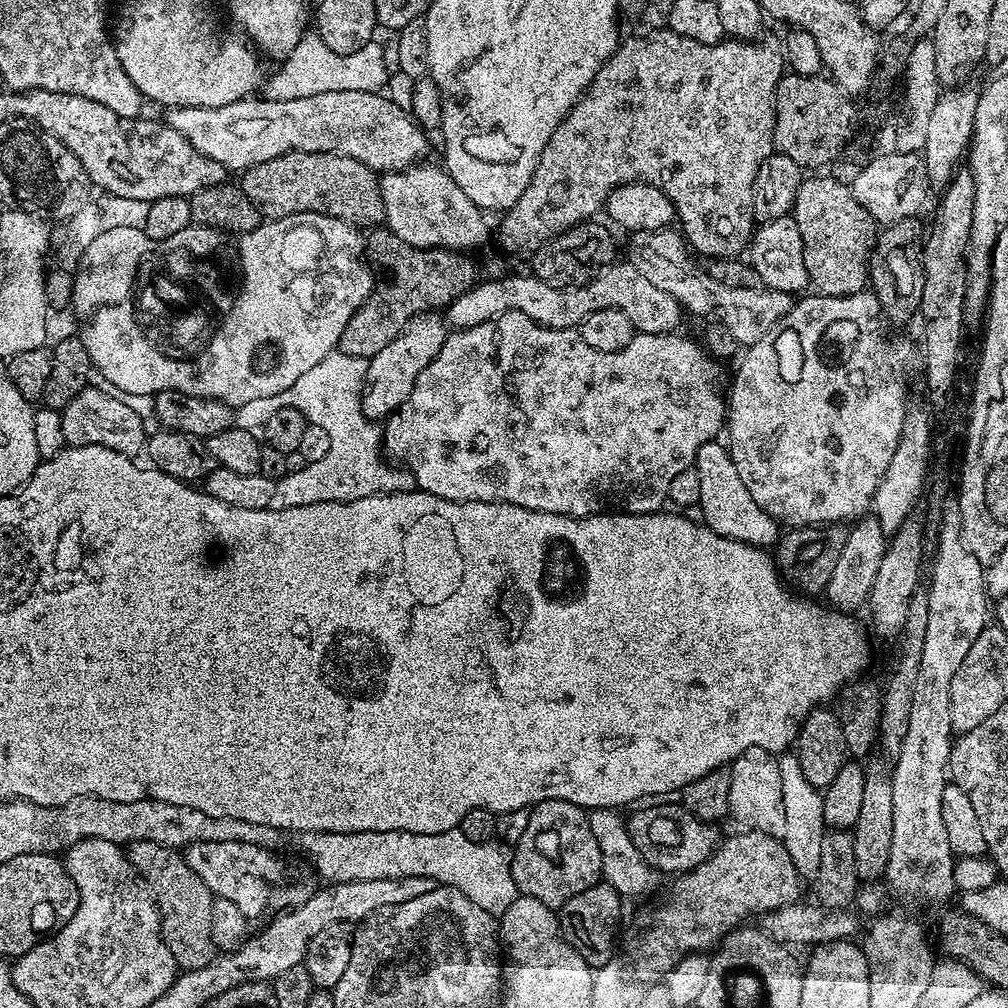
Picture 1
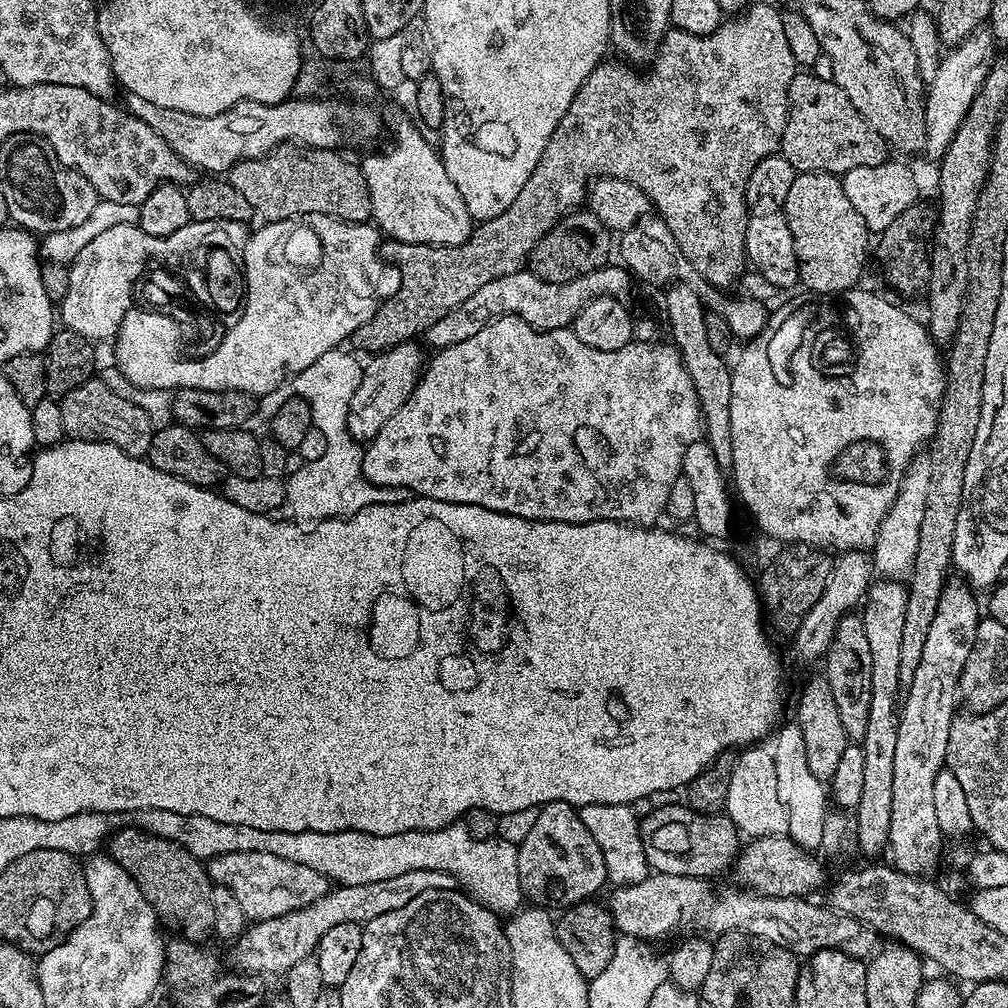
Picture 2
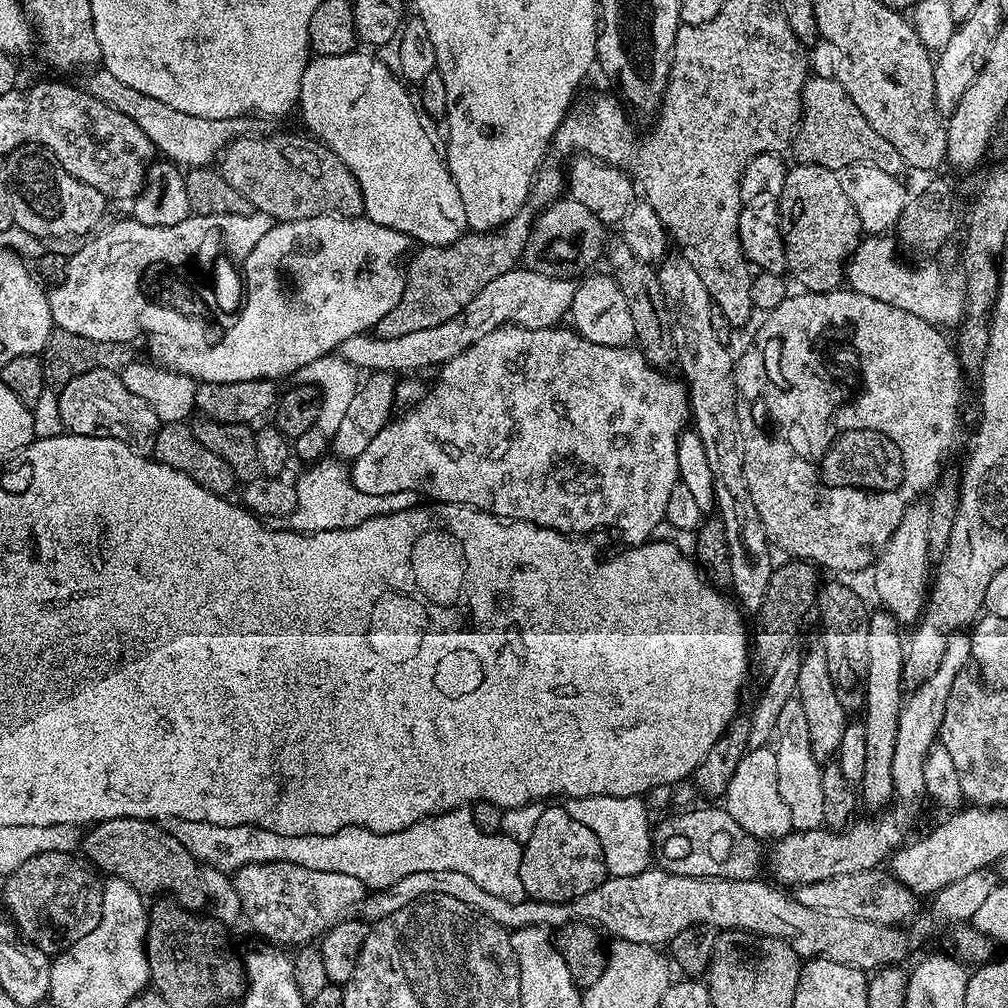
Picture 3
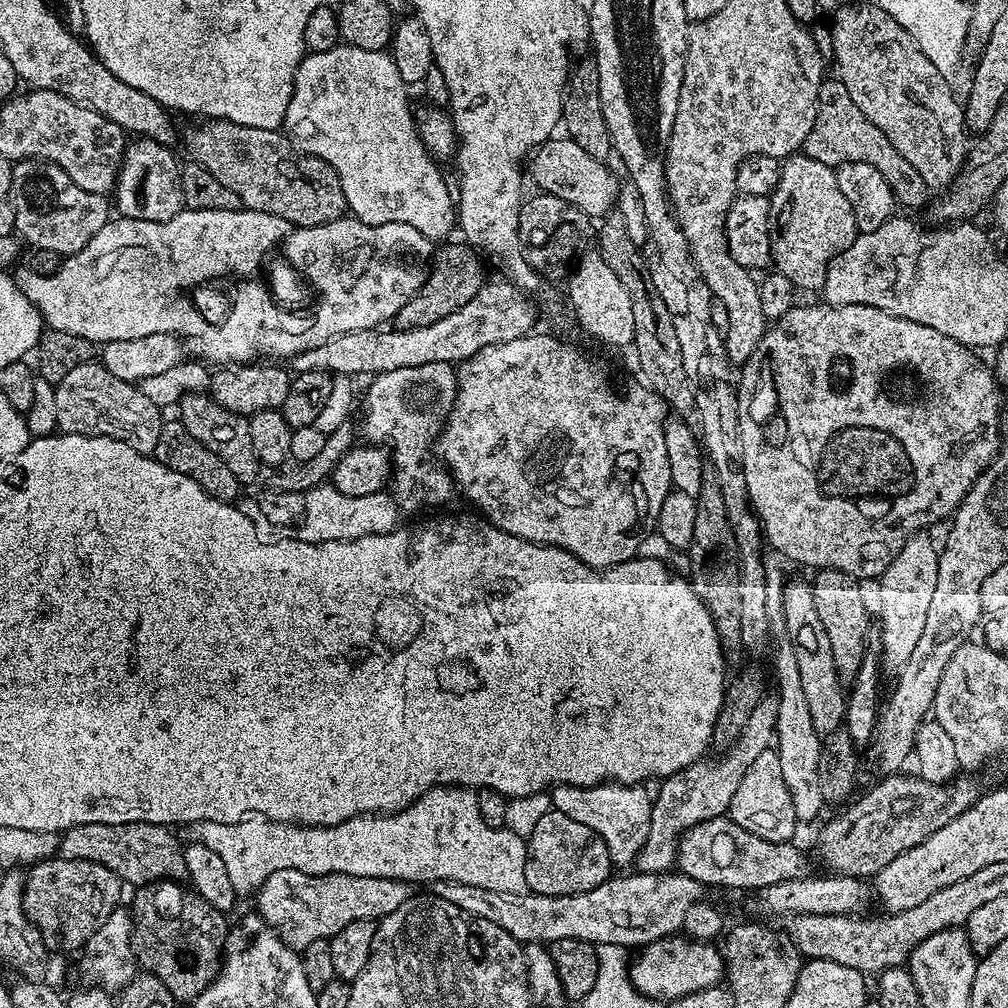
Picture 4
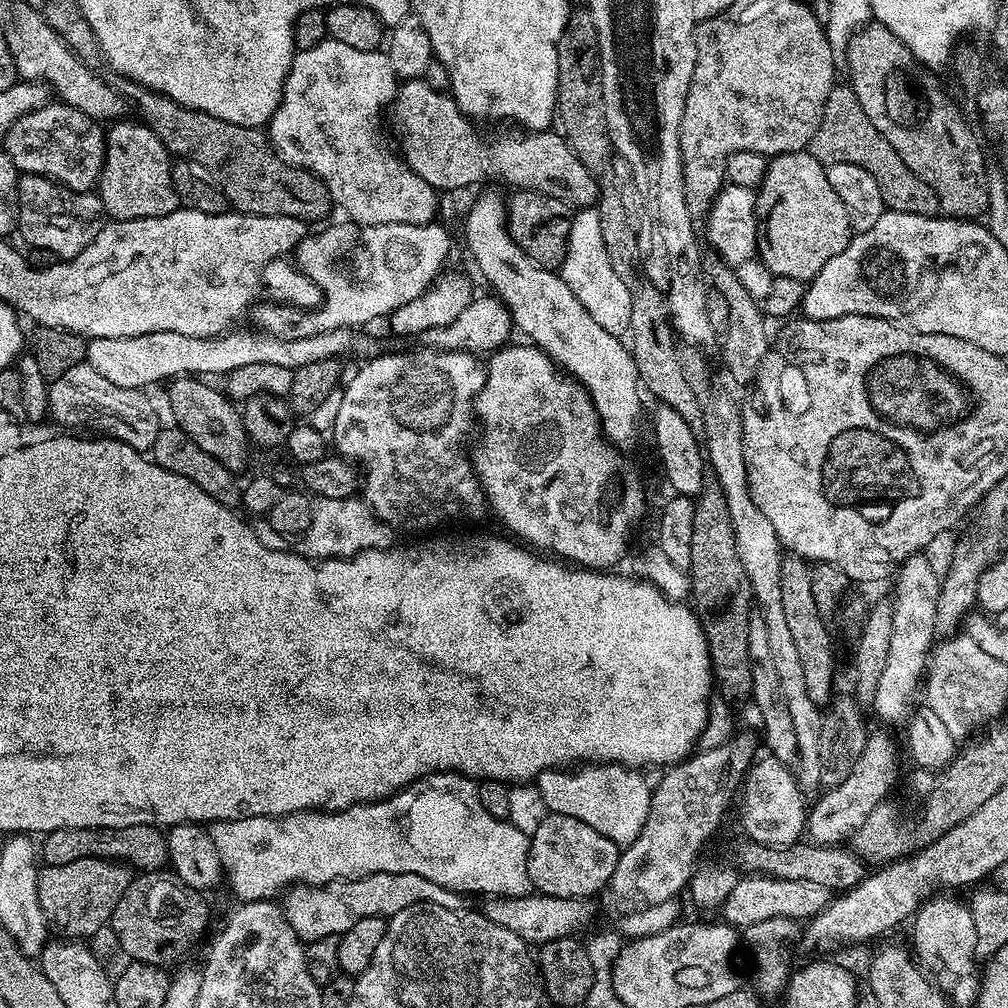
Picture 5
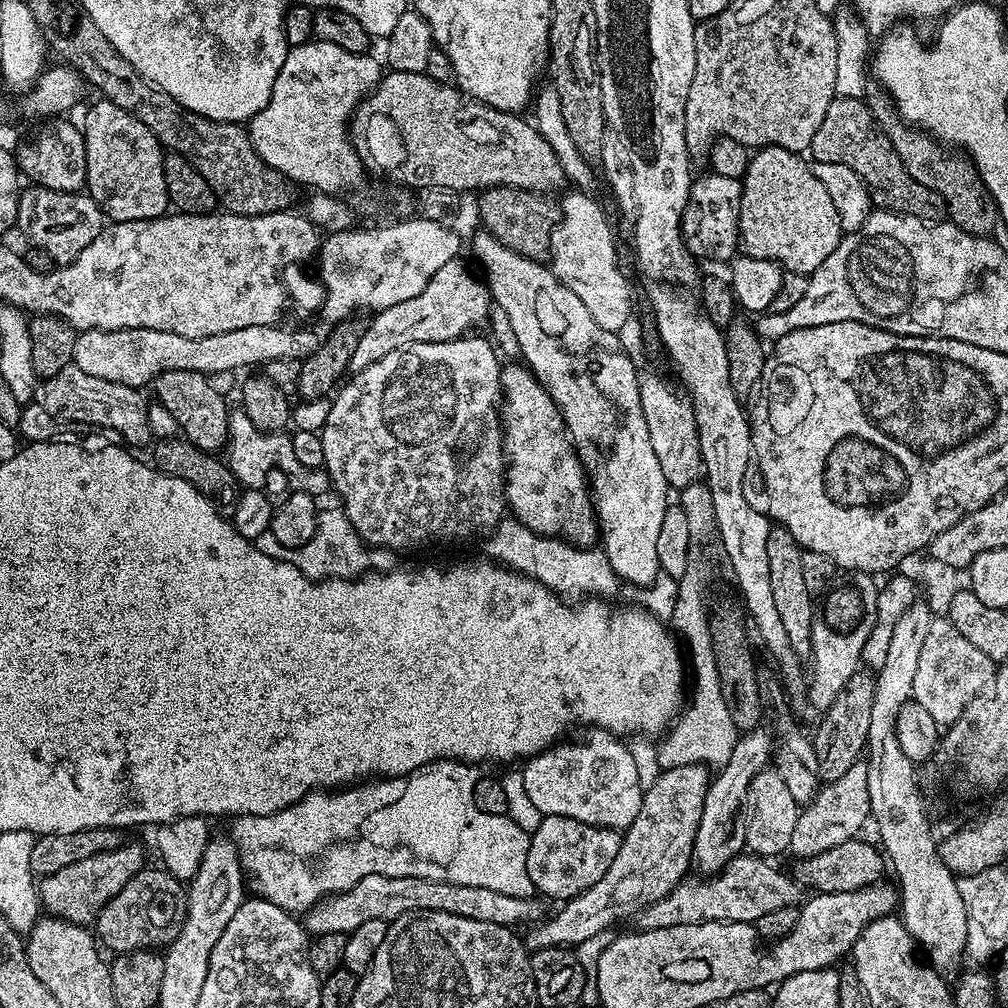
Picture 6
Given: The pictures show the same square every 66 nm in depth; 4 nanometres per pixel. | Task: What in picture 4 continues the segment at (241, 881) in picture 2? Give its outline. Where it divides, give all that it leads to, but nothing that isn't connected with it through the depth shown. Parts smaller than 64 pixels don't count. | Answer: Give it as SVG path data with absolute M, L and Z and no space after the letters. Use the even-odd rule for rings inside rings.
M297 868L276 870L274 874L270 874L270 878L266 878L266 882L262 882L260 888L256 889L254 901L256 900L257 909L255 908L255 911L260 919L266 921L268 925L279 932L282 942L286 942L286 946L302 950L306 946L310 946L310 942L331 940L334 934L338 934L338 930L350 926L350 922L372 920L394 914L394 910L398 910L398 906L402 906L402 902L406 902L410 898L408 888L410 888L410 884L407 880L347 876L333 872L325 876L311 876Z

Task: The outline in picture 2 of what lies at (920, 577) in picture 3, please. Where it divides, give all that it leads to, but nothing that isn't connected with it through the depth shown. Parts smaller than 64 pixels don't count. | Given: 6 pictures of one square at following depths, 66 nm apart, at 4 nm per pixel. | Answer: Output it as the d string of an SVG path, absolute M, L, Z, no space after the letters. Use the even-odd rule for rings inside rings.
M917 454L904 472L898 494L886 518L882 518L882 526L876 535L876 543L870 549L873 569L881 577L904 578L911 573L912 563L918 554L918 529L922 527L922 514L926 511L929 487L930 458L926 454Z

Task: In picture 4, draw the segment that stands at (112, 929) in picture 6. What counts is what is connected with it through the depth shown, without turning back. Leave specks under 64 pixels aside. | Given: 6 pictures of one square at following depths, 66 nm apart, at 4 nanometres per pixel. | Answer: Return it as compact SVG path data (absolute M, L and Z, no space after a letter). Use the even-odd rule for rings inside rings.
M158 880L154 884L142 884L135 889L136 897L130 903L130 911L132 914L132 954L136 957L136 963L141 969L150 974L154 974L166 986L166 990L170 990L172 999L177 1002L191 1002L204 993L214 981L216 975L220 973L220 965L224 954L224 941L228 939L230 931L230 920L225 913L214 910L214 906L210 906L210 902L206 902L206 898L202 898L191 887L185 886L183 883L175 880Z

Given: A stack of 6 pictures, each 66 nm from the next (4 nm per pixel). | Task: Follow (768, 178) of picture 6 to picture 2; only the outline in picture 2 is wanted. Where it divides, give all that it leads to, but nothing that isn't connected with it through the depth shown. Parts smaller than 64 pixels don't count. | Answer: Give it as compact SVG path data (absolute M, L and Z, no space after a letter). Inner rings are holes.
M802 172L796 175L794 183L786 194L783 209L786 222L790 226L790 234L794 234L794 250L798 254L799 283L805 284L809 293L817 296L835 296L847 288L857 287L861 283L860 275L864 272L864 259L870 256L870 233L866 222L862 222L862 214L854 210L850 198L846 198L846 190L841 177L831 172Z

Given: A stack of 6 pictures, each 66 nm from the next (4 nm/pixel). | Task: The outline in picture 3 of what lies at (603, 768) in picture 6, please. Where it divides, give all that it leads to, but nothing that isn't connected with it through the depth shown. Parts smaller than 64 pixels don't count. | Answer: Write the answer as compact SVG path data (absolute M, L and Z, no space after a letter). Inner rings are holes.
M591 796L590 798L571 798L566 807L570 818L582 822L582 826L594 830L598 846L602 846L604 861L609 876L630 878L642 874L653 863L652 833L653 821L648 821L650 811L645 801L638 796Z

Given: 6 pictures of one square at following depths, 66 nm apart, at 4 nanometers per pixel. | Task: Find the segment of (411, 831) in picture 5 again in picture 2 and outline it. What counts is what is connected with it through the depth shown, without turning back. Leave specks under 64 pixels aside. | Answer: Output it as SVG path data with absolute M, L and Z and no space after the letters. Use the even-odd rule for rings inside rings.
M527 807L501 813L496 821L498 838L491 840L475 840L460 822L433 832L403 832L393 836L371 836L365 832L267 832L254 830L254 826L214 822L214 818L174 814L174 810L142 810L138 814L138 827L158 838L178 842L178 846L190 850L190 854L202 862L235 852L269 852L318 870L318 874L336 886L366 886L409 870L438 870L453 876L476 903L497 914L512 914L525 903L524 891L518 882L516 849L530 834L538 812L537 807Z

